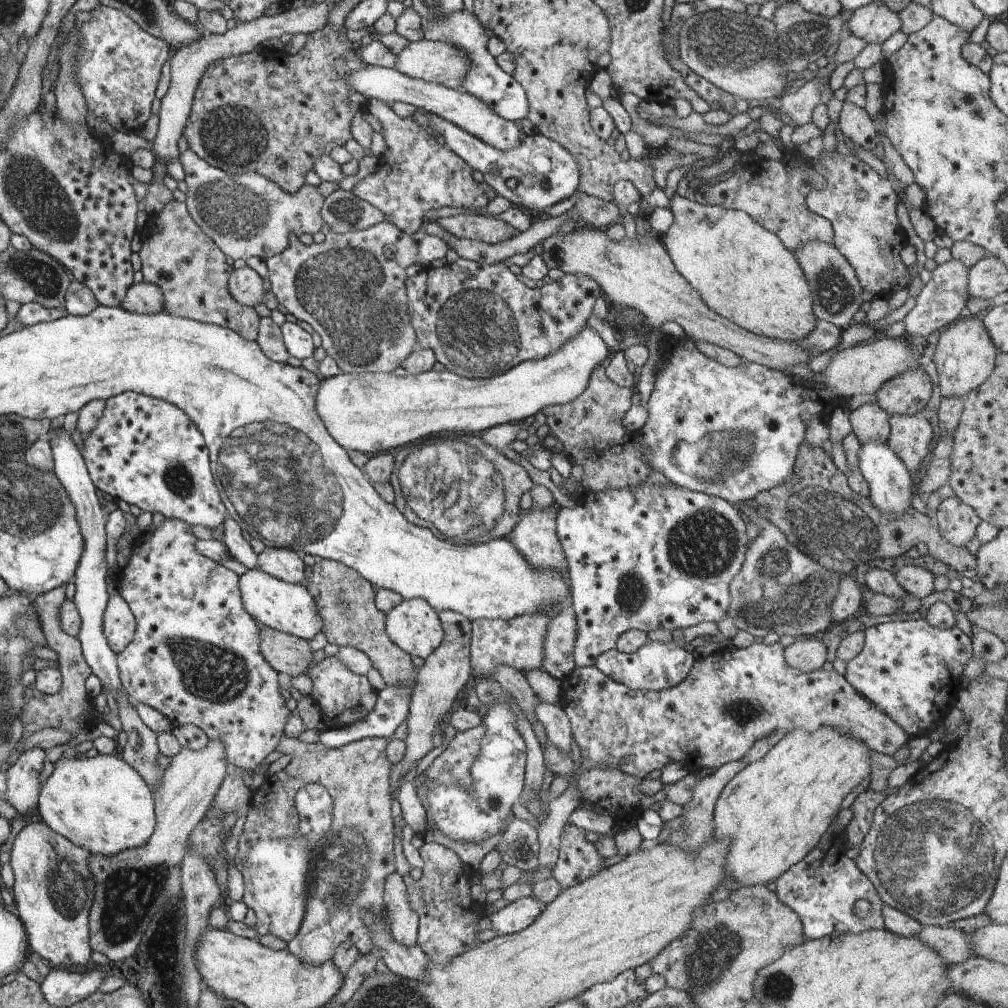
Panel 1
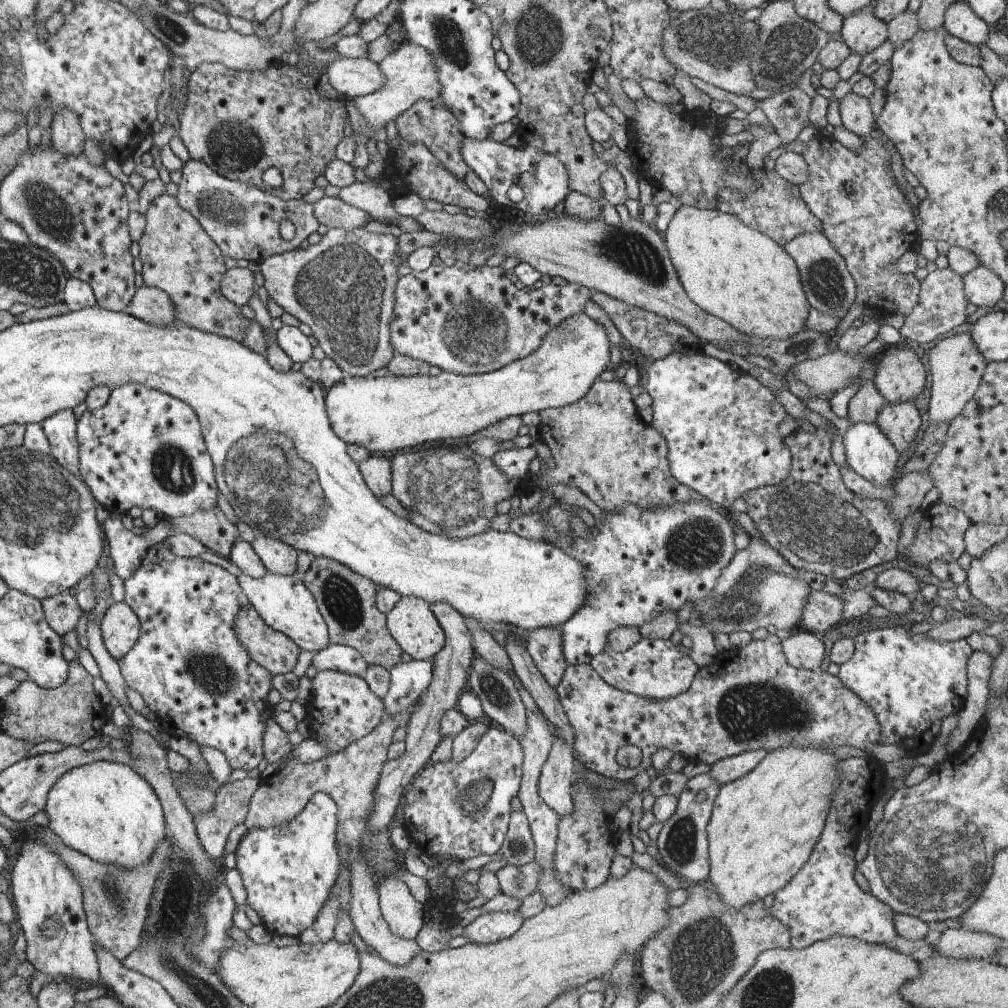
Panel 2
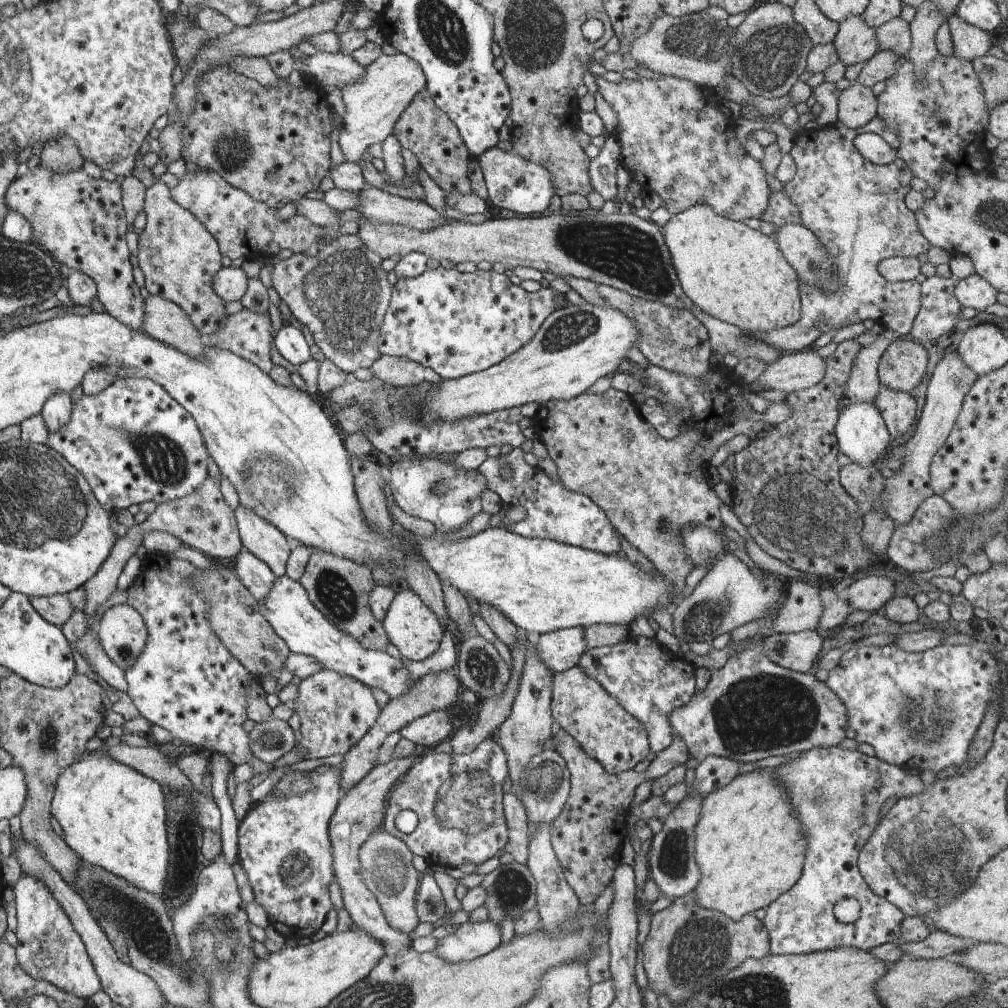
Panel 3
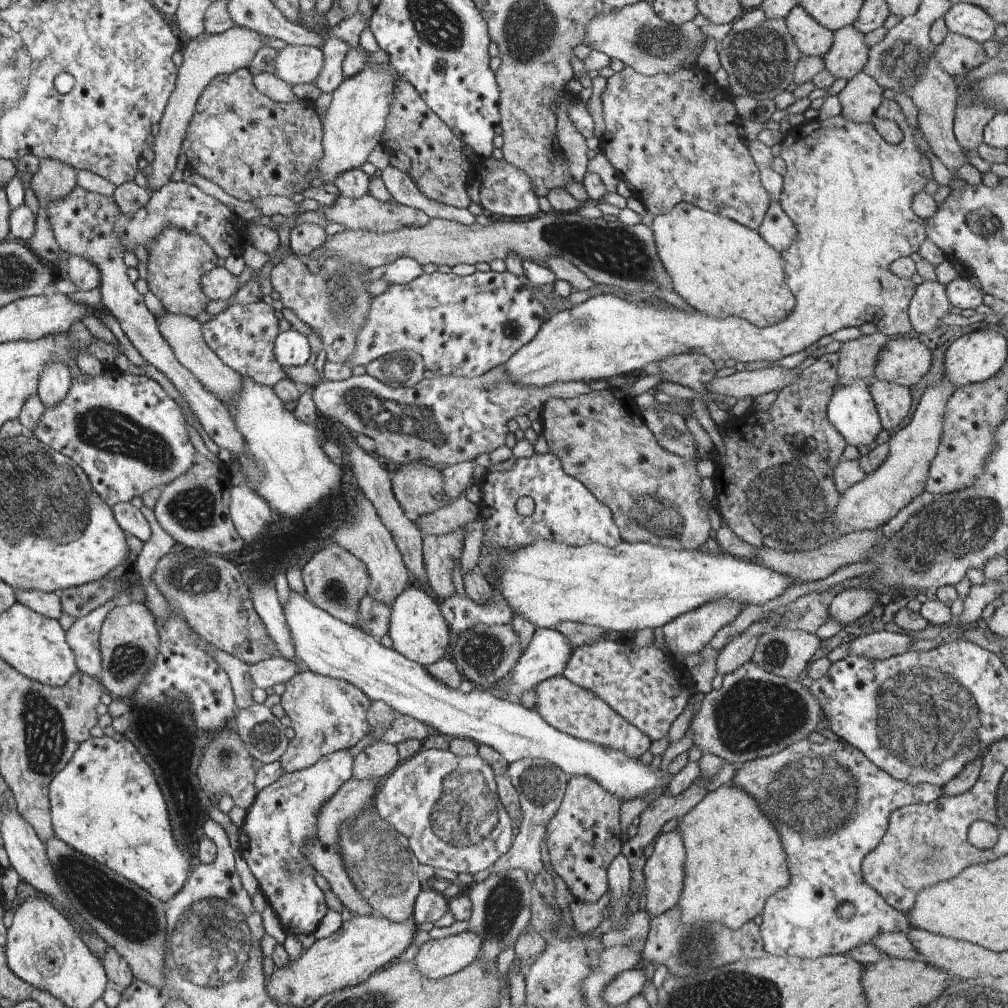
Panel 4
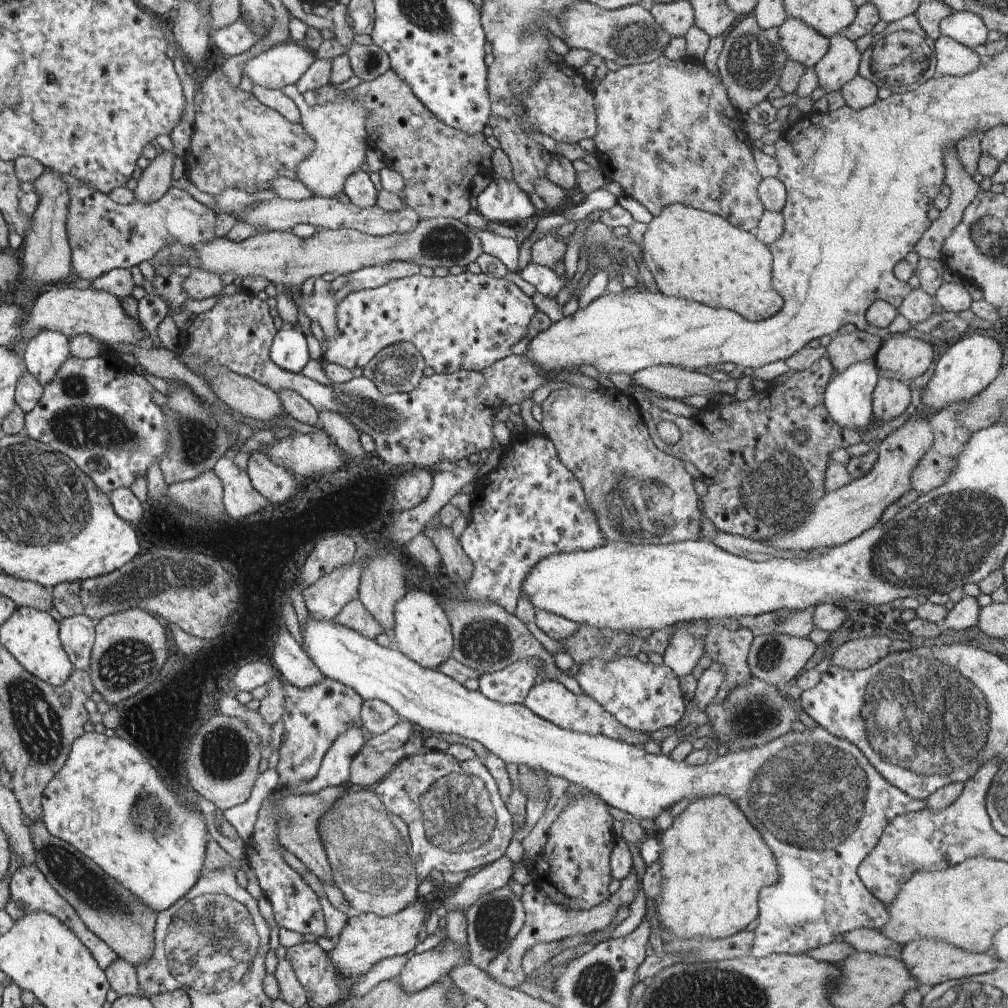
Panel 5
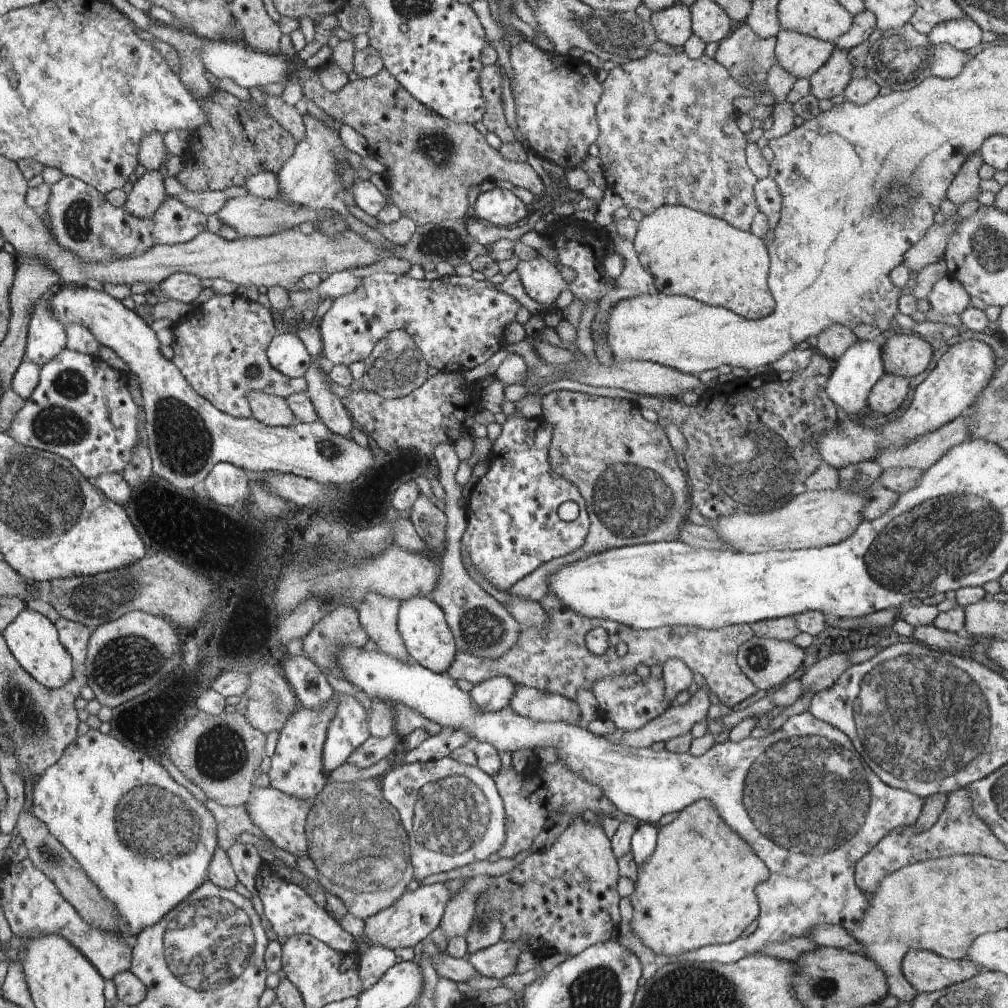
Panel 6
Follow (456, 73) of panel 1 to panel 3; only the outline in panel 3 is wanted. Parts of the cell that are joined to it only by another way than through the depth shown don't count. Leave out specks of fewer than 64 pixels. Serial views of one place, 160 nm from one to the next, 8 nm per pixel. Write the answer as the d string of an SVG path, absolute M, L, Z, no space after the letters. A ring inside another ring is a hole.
M404 53L380 55L366 67L367 72L358 82L344 87L345 115L339 125L339 146L348 162L358 163L362 154L372 144L384 142L393 134L395 124L401 118L412 99L427 87L422 67Z

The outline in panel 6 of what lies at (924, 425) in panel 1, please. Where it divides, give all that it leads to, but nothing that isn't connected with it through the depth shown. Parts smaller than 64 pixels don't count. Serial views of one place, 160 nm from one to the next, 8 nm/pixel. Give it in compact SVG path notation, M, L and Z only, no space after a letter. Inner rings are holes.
M885 373L870 391L867 400L868 408L874 412L880 412L880 414L896 412L904 404L904 400L910 392L908 384L907 378Z

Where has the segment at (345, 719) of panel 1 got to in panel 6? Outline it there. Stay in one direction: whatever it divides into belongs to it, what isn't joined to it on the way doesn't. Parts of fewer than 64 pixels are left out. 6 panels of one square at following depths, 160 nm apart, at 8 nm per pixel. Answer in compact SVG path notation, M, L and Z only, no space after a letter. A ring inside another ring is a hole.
M339 692L319 709L306 708L300 705L291 718L283 724L268 771L270 786L299 799L314 799L321 794L327 784L323 773L323 748L326 744L329 725L335 718L339 706Z

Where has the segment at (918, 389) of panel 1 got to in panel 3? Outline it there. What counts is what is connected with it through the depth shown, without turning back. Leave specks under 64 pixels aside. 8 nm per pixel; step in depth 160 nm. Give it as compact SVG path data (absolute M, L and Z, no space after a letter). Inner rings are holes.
M894 338L880 357L877 373L881 386L909 393L916 388L928 366L928 354L920 342Z

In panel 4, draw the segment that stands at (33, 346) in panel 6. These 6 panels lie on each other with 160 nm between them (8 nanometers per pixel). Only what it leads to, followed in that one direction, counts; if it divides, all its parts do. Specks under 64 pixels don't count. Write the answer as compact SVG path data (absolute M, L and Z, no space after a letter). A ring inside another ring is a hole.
M49 363L41 375L38 388L38 395L45 408L58 406L67 398L70 390L70 372L66 363Z

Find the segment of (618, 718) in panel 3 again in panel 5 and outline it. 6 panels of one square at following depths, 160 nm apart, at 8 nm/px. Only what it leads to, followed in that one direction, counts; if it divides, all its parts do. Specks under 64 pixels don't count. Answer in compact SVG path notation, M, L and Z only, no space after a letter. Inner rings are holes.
M546 679L536 682L528 693L526 700L524 700L523 705L540 718L546 719L548 722L563 729L579 733L588 733L589 735L604 735L608 738L639 747L643 747L651 739L649 733L635 731L620 724L615 716L607 712L607 710L603 706L600 706L591 696L585 695L584 693L575 695L566 689L559 681Z

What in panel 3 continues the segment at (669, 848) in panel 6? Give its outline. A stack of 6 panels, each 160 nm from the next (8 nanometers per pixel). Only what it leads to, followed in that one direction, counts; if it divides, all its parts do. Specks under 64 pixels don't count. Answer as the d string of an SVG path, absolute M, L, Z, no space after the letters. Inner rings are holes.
M765 767L738 775L724 788L707 794L695 826L695 835L695 859L701 870L700 882L694 890L697 903L720 911L732 920L740 920L745 914L768 906L800 878L807 838L791 803L789 790L777 777L774 768Z

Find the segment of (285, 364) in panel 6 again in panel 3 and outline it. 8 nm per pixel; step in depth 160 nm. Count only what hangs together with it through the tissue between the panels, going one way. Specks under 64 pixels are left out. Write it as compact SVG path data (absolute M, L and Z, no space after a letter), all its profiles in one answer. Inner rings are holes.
M284 325L274 334L273 340L280 354L294 366L304 364L311 358L312 352L310 352L306 337L293 325Z

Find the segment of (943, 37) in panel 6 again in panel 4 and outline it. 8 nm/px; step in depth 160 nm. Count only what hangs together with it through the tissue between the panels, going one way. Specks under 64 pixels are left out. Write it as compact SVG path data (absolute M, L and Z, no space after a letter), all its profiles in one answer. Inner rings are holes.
M956 3L943 18L950 32L976 39L980 44L994 37L996 22L979 6Z

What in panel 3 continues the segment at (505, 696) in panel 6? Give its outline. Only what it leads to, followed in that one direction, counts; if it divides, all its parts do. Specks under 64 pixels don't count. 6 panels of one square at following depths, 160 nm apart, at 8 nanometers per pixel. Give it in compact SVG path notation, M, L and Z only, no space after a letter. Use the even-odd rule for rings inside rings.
M577 626L567 629L558 629L541 634L538 638L537 651L543 663L556 674L560 671L568 670L579 664L580 657L586 652L587 644L584 638L585 627Z

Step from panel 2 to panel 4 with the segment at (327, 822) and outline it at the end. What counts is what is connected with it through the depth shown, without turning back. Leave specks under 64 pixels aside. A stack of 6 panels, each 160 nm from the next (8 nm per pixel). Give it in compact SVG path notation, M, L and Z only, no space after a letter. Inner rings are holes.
M342 750L326 755L311 767L285 772L280 780L256 795L238 828L238 850L287 935L314 933L329 909L314 878L317 870L304 855L304 848L317 836L318 814L323 805L332 800L353 775L354 760L348 751Z

